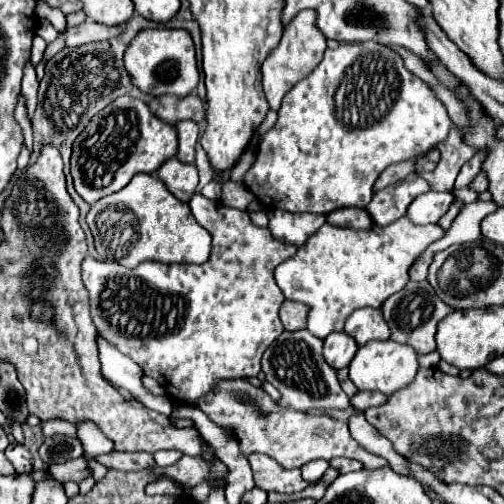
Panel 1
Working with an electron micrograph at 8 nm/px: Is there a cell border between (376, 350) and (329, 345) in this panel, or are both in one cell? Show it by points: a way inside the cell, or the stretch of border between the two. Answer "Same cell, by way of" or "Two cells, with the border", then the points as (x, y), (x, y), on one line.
Two cells, with the border (348, 367), (351, 364), (353, 357), (355, 357), (355, 355), (357, 354), (358, 347)

